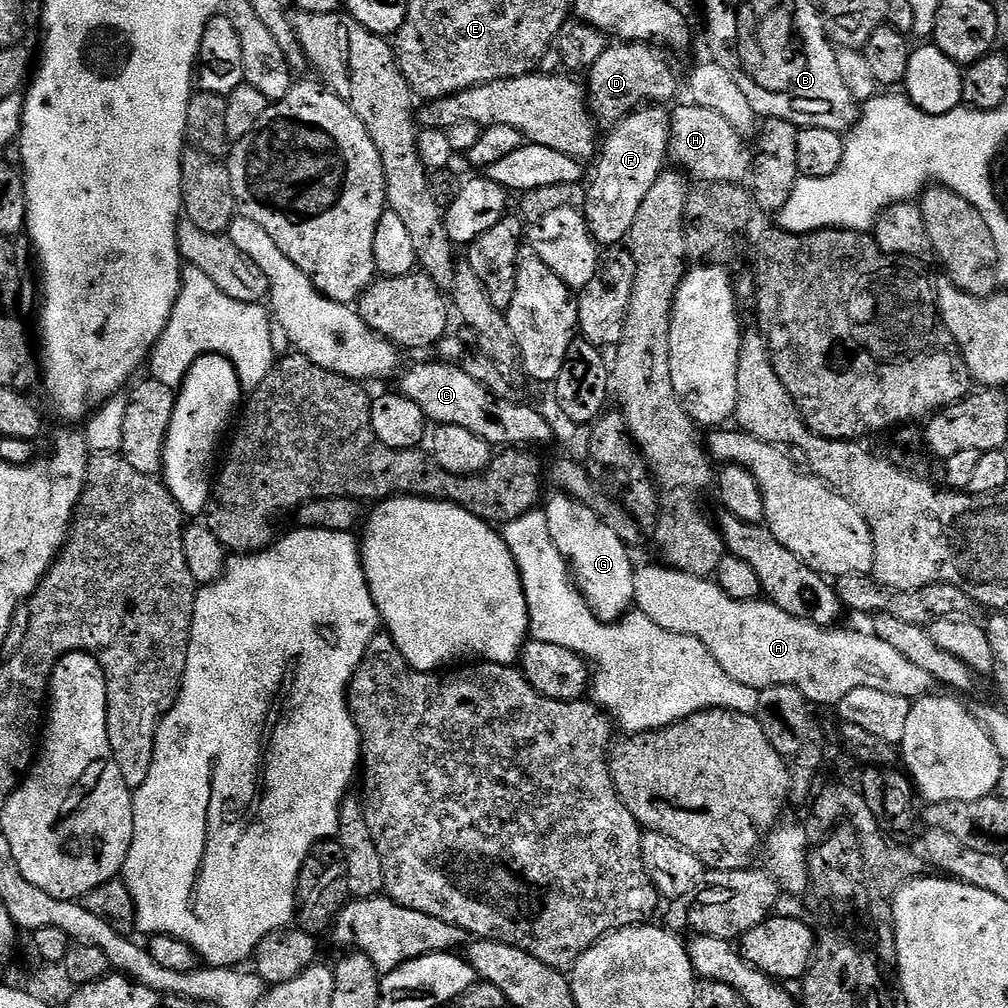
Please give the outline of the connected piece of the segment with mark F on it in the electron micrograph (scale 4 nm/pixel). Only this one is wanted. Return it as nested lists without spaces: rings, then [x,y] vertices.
[[[641,106],[615,125],[605,140],[603,137],[595,161],[596,177],[587,185],[588,197],[582,209],[597,245],[616,246],[627,241],[630,226],[638,218],[638,206],[642,206],[650,186],[665,171],[671,125],[667,107]]]

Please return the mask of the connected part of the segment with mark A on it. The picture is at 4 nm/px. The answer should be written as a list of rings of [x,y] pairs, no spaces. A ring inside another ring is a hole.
[[[667,566],[660,568],[636,568],[634,578],[634,604],[639,612],[646,614],[650,622],[662,626],[662,630],[670,630],[674,634],[682,634],[690,638],[698,638],[706,650],[734,678],[734,682],[742,682],[742,686],[750,686],[757,690],[770,686],[794,686],[802,690],[802,694],[813,705],[832,704],[838,706],[846,694],[853,690],[882,690],[882,694],[898,694],[898,698],[906,698],[913,702],[921,696],[933,691],[934,681],[926,670],[913,666],[903,654],[898,654],[882,638],[873,636],[871,631],[843,632],[840,626],[820,628],[810,620],[799,620],[786,614],[778,606],[767,599],[738,602],[727,596],[711,579],[703,576],[690,576],[685,572],[675,571]]]

